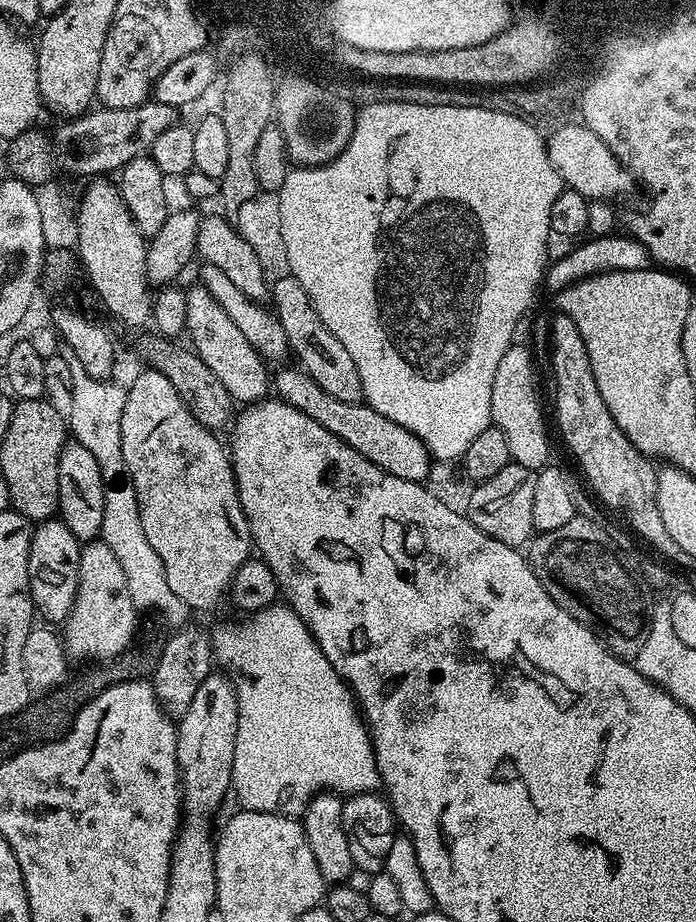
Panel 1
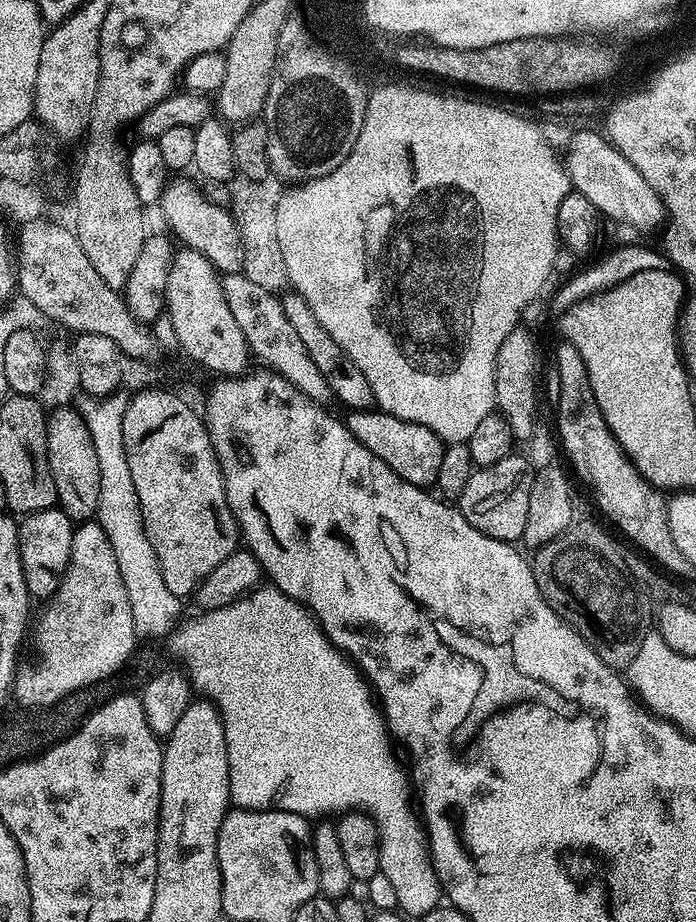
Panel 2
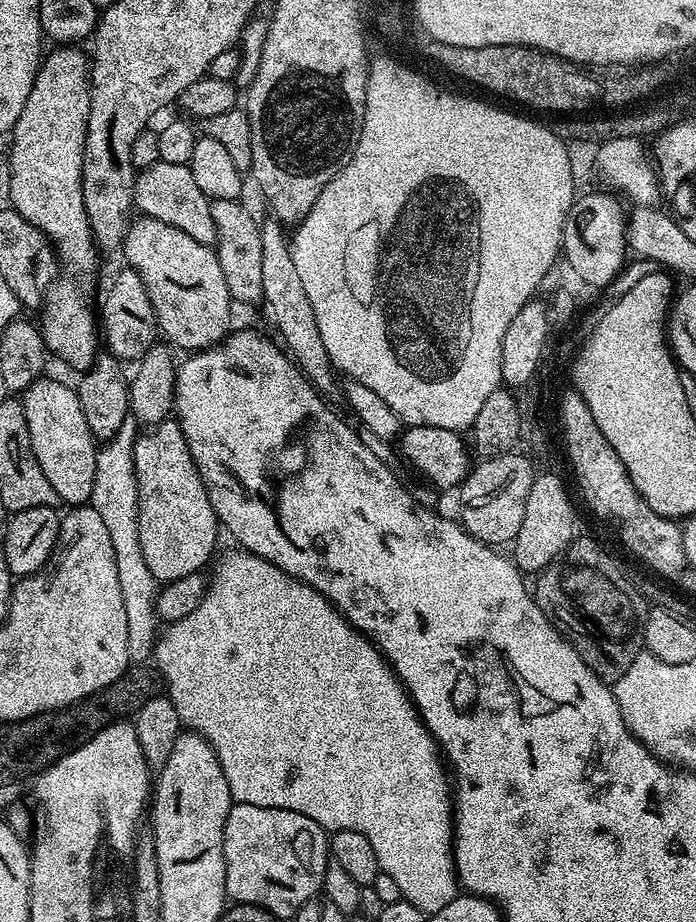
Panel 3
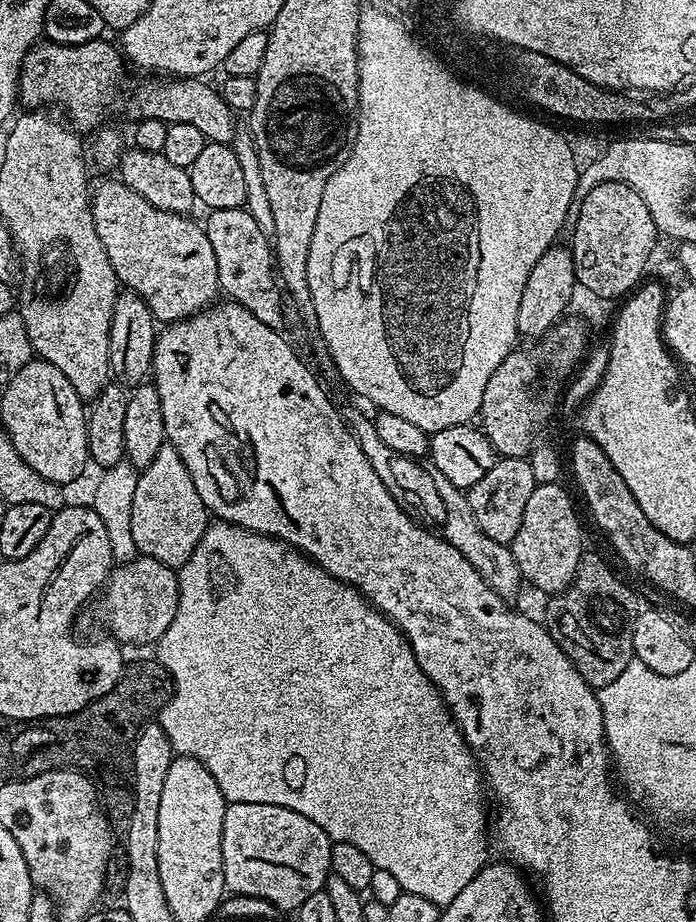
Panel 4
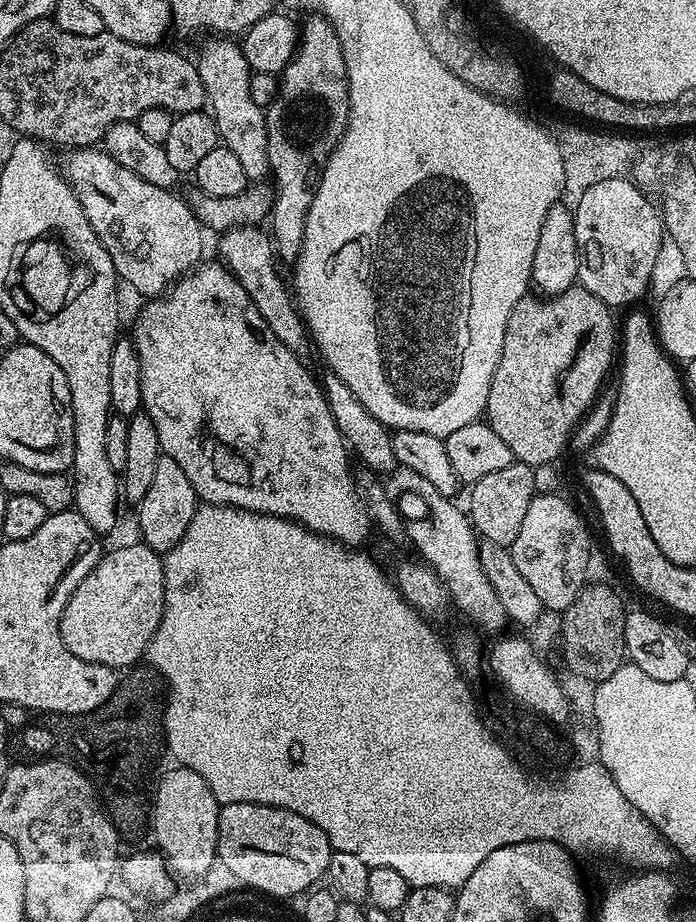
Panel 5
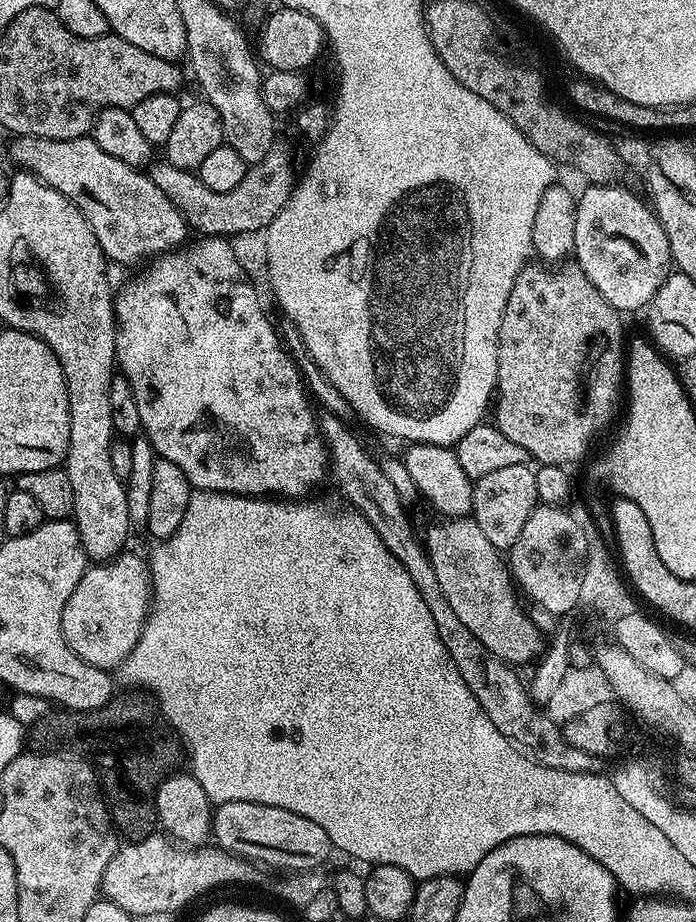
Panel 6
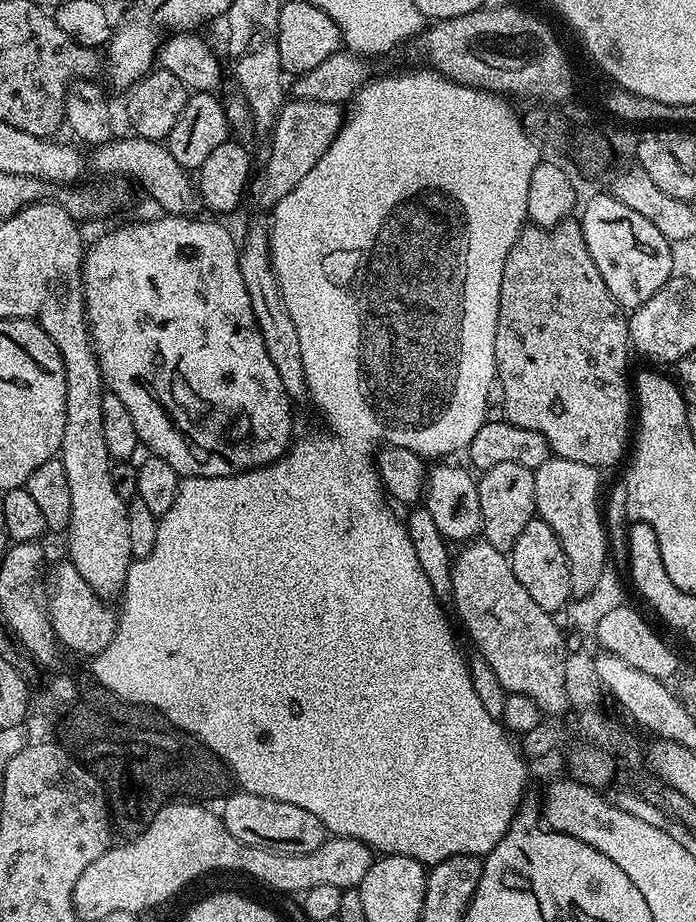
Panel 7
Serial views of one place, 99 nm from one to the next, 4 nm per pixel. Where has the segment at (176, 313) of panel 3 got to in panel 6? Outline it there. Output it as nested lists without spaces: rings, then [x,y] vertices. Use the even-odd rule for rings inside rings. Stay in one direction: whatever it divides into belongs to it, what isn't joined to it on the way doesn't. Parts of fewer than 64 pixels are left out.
[[[91,135],[69,140],[18,136],[11,142],[13,144],[8,148],[8,156],[20,167],[17,169],[58,190],[58,194],[62,194],[74,206],[78,206],[78,210],[94,230],[100,249],[109,261],[117,260],[120,264],[132,264],[143,256],[150,258],[181,245],[186,238],[184,235],[189,235],[190,229],[185,224],[182,214],[176,209],[174,202],[170,202],[170,198],[166,198],[166,194],[162,194],[162,190],[154,186],[151,175],[145,171],[140,172],[142,170],[139,167],[114,158],[114,154],[106,154],[106,150],[102,150],[102,146],[98,146],[98,142],[92,139]]]

